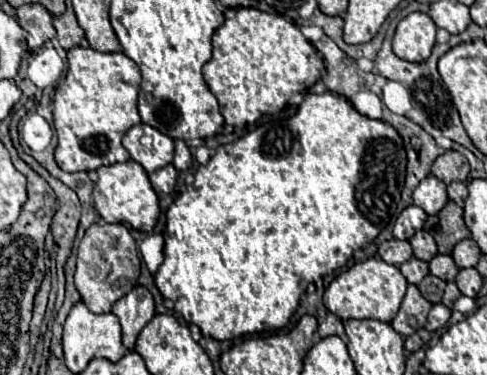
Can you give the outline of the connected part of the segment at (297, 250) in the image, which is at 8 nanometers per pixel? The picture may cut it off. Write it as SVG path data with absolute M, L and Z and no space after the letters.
M308 92L298 106L296 114L292 114L286 120L266 122L260 124L256 130L248 132L246 136L238 138L236 142L222 144L216 148L216 154L210 158L208 164L200 166L196 170L196 180L184 194L180 194L174 204L168 208L166 216L166 230L164 230L164 262L154 274L156 286L162 292L166 300L174 302L174 310L182 316L186 324L194 322L204 336L216 338L216 340L234 340L246 334L256 332L268 332L268 330L280 330L286 326L290 316L296 312L300 296L306 292L306 286L313 283L320 297L323 296L325 288L323 277L336 268L342 268L354 254L354 250L364 248L370 244L380 230L390 222L392 212L396 212L396 202L400 202L398 192L398 170L400 170L400 192L404 188L404 174L406 174L406 150L402 144L400 134L396 128L384 120L374 120L364 114L360 114L346 98L324 92L314 94Z

